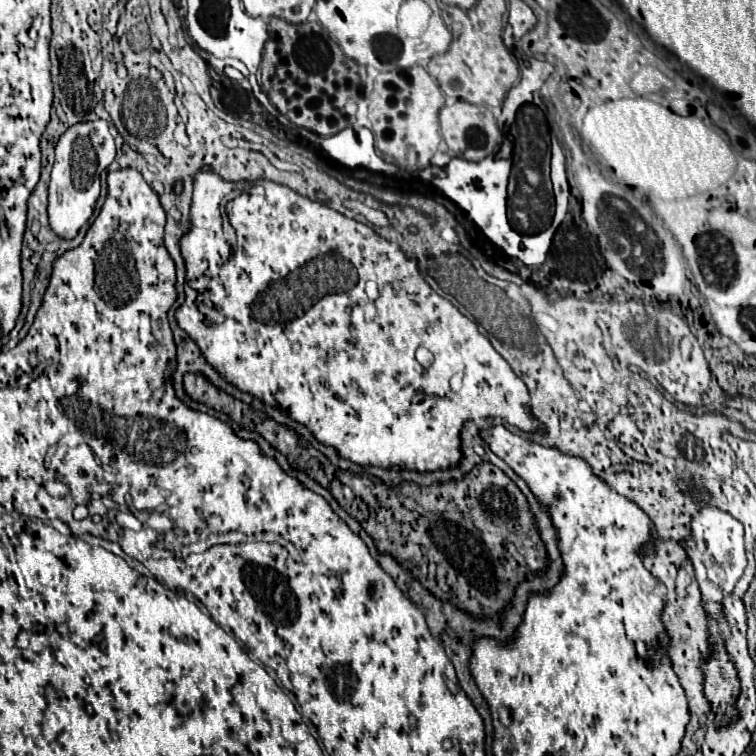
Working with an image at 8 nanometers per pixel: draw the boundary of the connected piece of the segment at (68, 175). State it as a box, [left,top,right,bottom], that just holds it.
[48,120,116,238]

